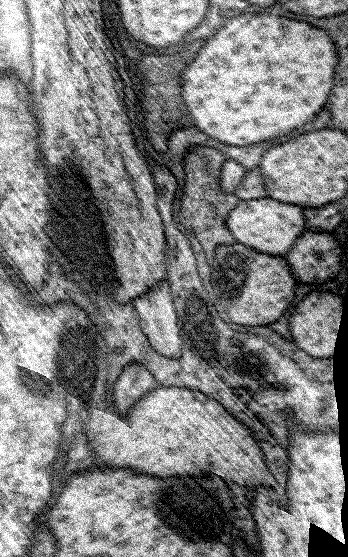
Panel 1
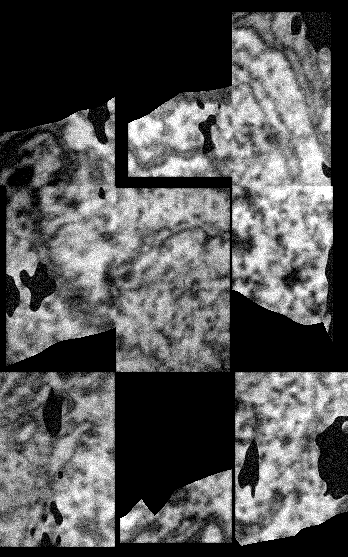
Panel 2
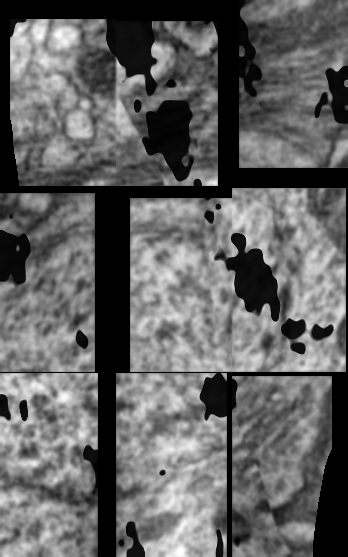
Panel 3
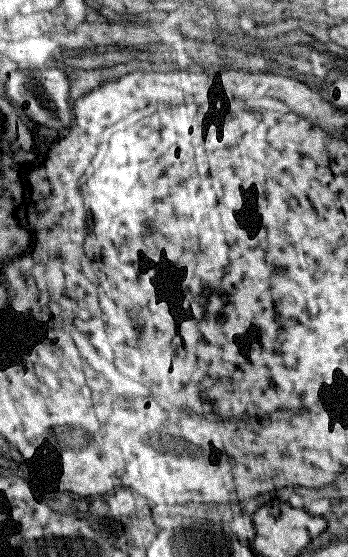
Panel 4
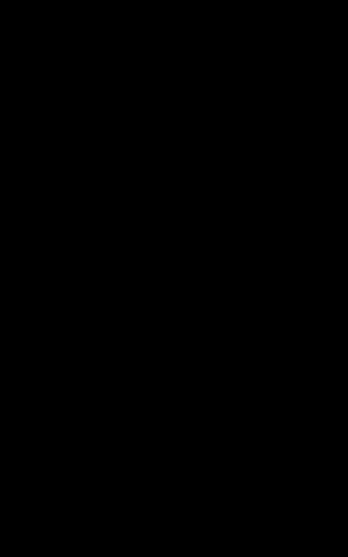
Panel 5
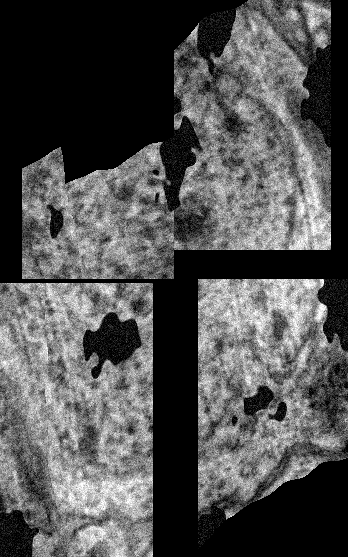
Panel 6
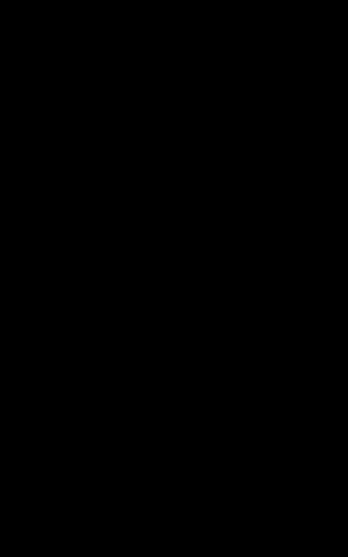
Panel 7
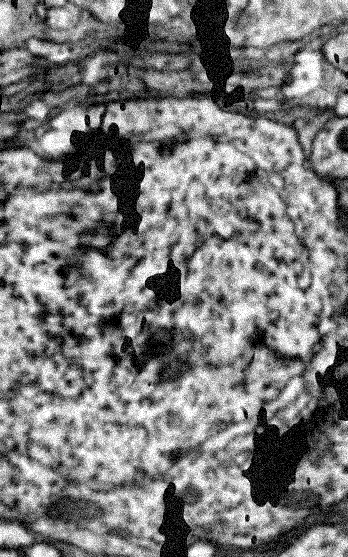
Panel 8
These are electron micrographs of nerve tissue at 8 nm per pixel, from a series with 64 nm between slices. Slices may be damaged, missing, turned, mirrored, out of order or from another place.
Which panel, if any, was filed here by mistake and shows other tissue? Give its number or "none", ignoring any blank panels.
1

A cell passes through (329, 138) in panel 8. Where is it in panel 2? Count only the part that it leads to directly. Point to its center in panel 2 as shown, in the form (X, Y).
(31, 163)

